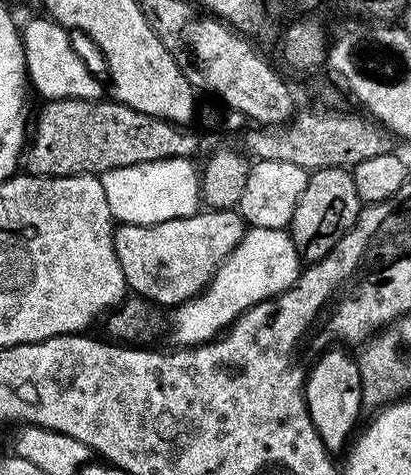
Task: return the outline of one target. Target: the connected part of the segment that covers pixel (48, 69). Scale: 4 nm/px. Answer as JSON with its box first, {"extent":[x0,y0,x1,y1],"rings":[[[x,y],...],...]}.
{"extent":[21,18,105,101],"rings":[[[50,18],[42,19],[31,20],[21,28],[25,76],[30,87],[32,84],[43,95],[44,101],[100,99],[105,92],[104,85],[103,88],[99,85],[90,66],[75,53],[75,48],[71,45],[72,33]]]}

